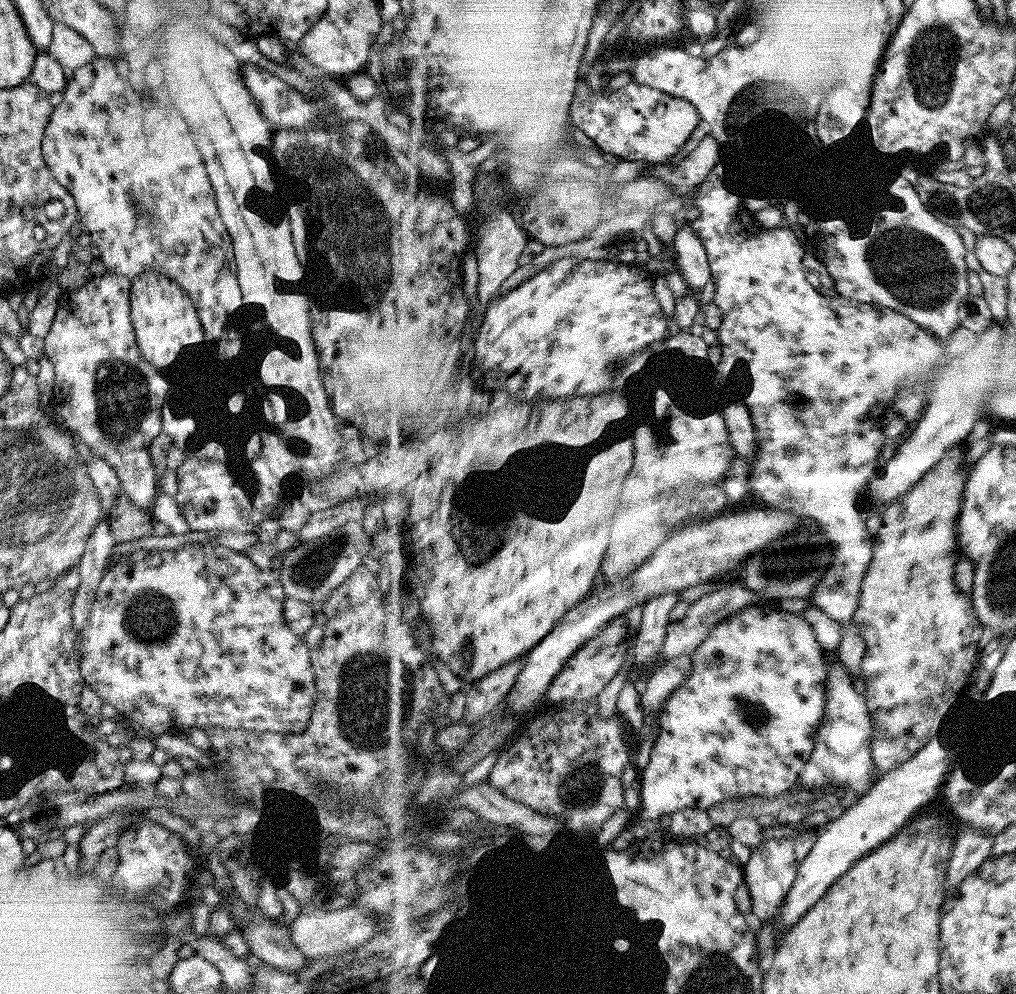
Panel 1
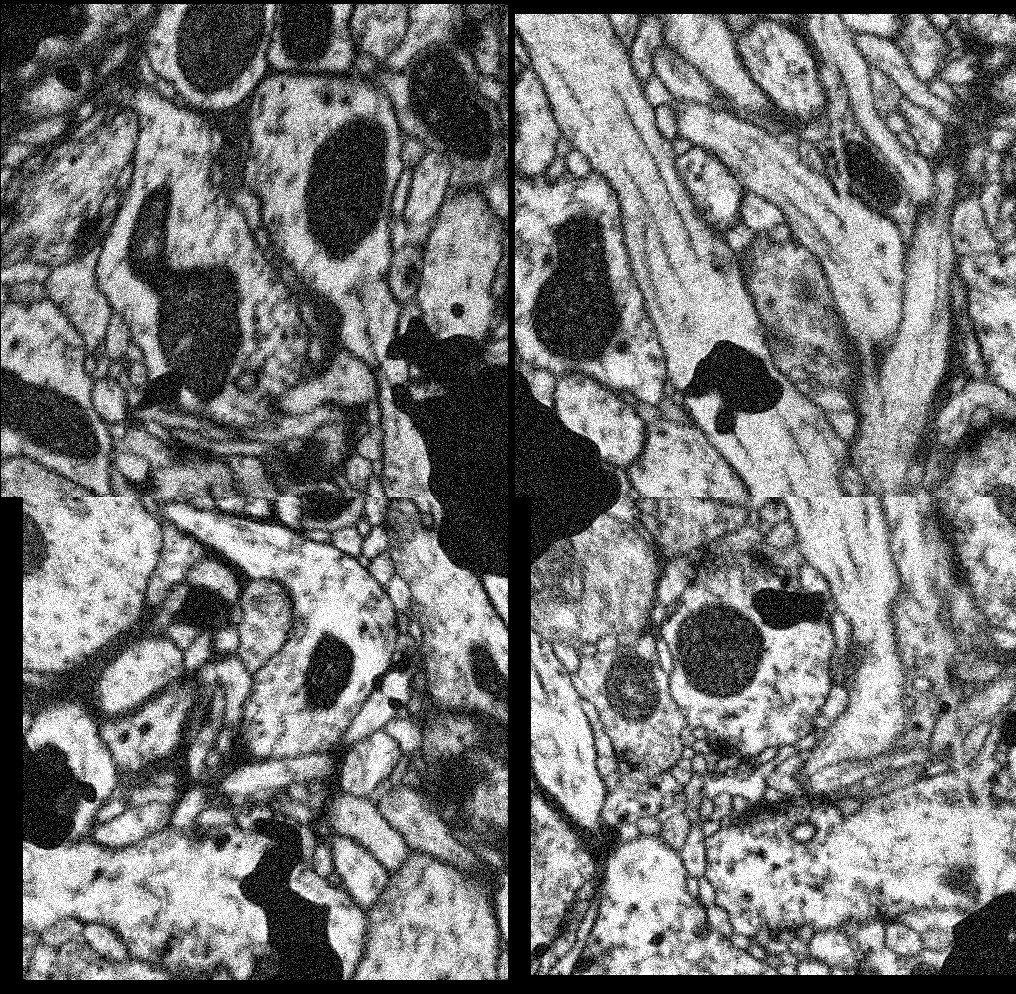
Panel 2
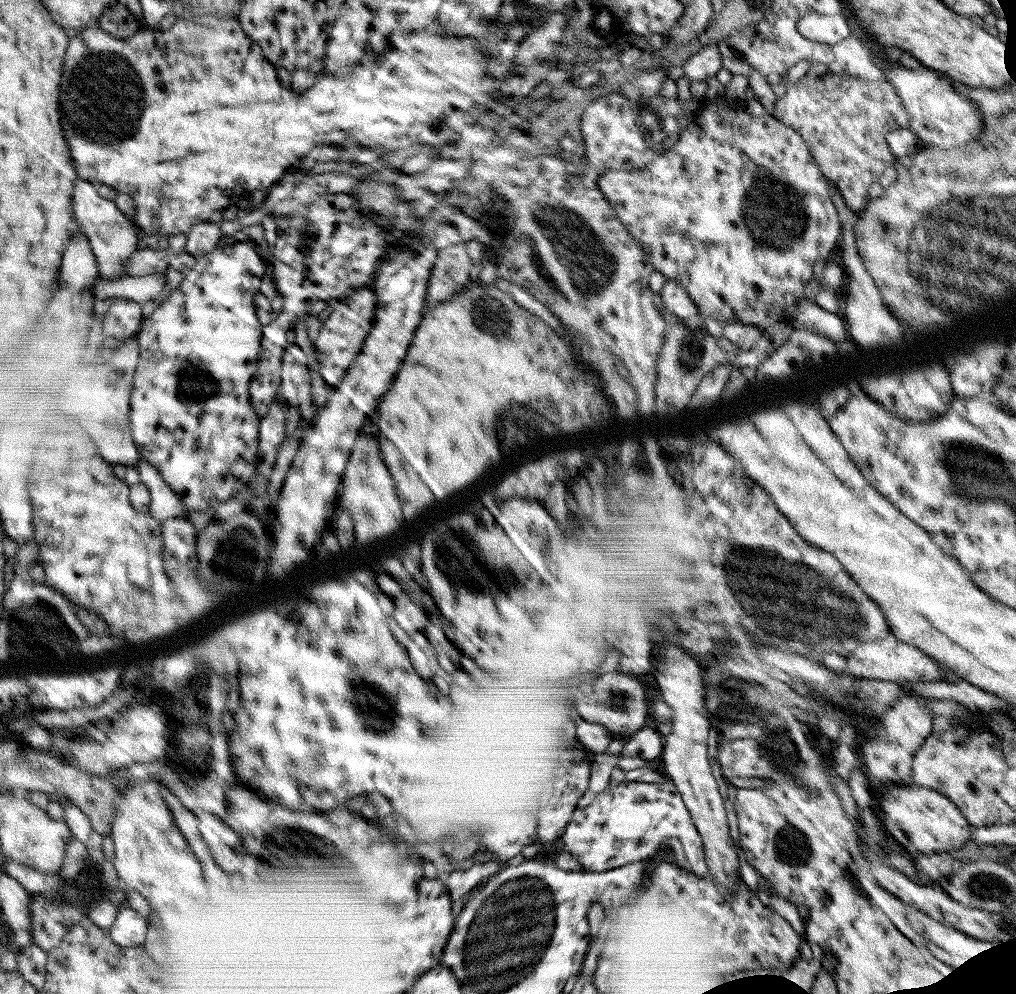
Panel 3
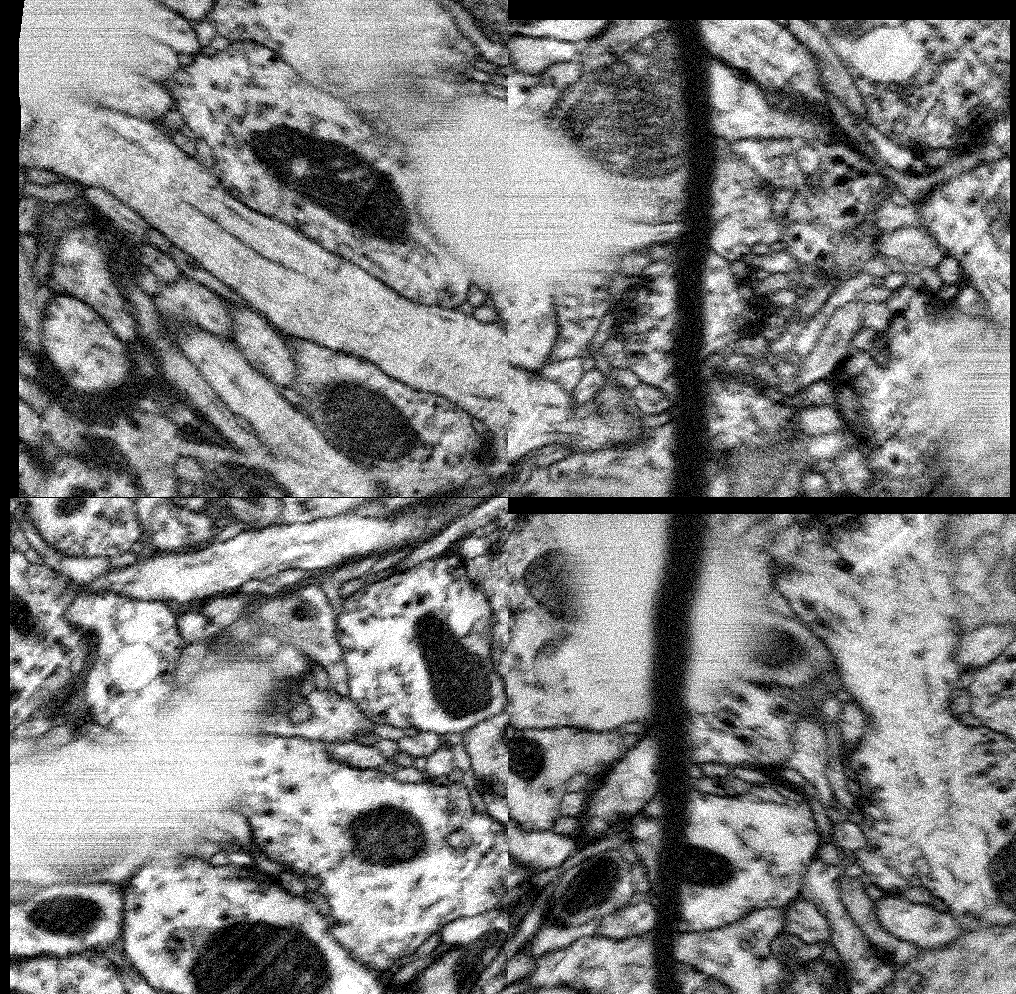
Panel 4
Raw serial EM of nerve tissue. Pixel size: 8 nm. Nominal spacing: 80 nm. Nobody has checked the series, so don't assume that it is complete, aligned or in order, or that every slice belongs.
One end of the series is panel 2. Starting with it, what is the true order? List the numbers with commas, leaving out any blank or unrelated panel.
2, 4, 3, 1

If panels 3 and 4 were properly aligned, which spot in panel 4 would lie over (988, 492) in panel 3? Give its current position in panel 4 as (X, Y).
(328, 175)

